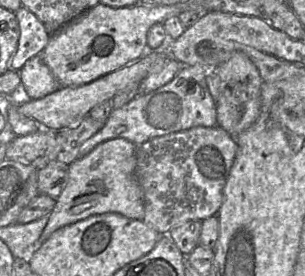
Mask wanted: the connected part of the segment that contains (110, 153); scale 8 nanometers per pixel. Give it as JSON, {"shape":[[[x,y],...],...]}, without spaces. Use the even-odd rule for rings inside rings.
{"shape":[[[111,139],[69,165],[66,186],[56,198],[49,221],[33,245],[33,254],[56,230],[93,215],[117,213],[134,220],[144,219],[144,196],[136,176],[136,150],[137,146],[126,139]]]}

